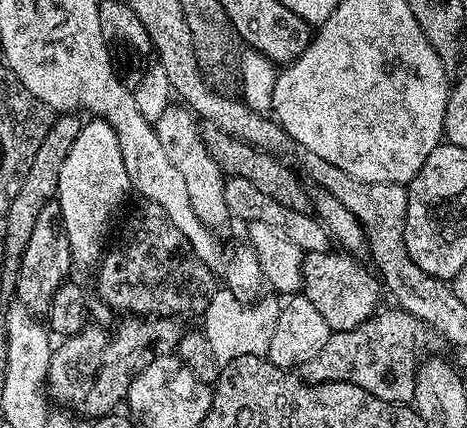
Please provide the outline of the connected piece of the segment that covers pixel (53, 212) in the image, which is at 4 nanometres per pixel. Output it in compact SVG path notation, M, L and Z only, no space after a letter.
M58 201L44 204L40 216L36 216L36 225L32 228L32 237L24 250L22 257L22 267L18 270L18 280L16 283L16 294L21 305L25 306L31 314L35 316L49 315L50 305L53 297L61 286L71 277L72 252L66 228L62 223L62 213Z

